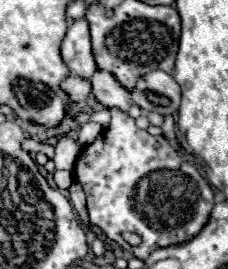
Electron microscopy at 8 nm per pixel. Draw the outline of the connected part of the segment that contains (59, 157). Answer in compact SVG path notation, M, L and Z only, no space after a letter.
M70 134L60 136L58 144L56 144L56 156L54 156L56 170L70 170L74 166L78 150L80 150L80 146Z

